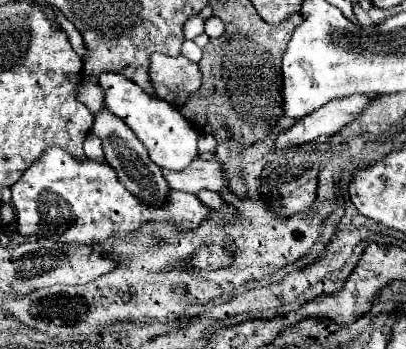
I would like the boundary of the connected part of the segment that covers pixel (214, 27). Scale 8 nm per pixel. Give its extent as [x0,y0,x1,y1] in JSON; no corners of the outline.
[205,16,225,38]

